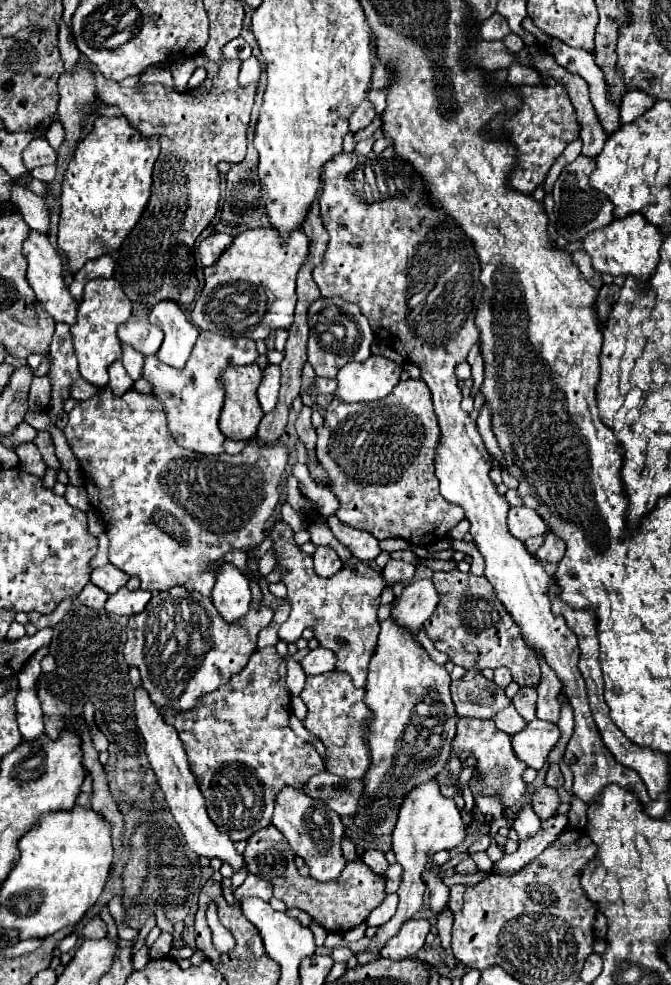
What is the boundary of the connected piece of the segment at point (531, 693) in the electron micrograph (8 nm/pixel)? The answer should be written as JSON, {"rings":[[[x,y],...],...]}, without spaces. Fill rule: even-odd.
{"rings":[[[528,686],[528,688],[520,688],[518,694],[512,698],[512,704],[514,708],[520,712],[520,716],[528,722],[536,720],[536,698],[538,698],[538,692],[536,688]]]}

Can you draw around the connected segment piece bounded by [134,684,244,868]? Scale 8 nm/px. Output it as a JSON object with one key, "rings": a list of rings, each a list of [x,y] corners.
{"rings":[[[140,684],[134,692],[134,700],[136,700],[136,722],[138,728],[142,732],[142,738],[146,742],[146,756],[152,764],[152,770],[156,772],[156,780],[166,796],[166,804],[176,820],[176,824],[180,826],[186,844],[190,850],[194,850],[198,856],[206,856],[206,858],[220,858],[222,862],[228,862],[232,868],[242,868],[244,860],[242,856],[236,852],[232,840],[218,832],[218,828],[212,824],[212,820],[206,814],[206,806],[204,806],[204,796],[188,768],[186,762],[186,752],[178,740],[178,732],[168,726],[168,722],[164,720],[162,712],[156,708],[156,704],[150,700],[148,692],[144,692],[144,686]]]}

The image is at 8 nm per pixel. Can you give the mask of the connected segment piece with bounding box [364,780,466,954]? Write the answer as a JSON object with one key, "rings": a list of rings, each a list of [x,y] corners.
{"rings":[[[428,780],[428,782],[420,784],[420,786],[412,788],[412,792],[408,792],[408,796],[404,796],[404,800],[400,804],[396,828],[392,832],[392,848],[396,852],[396,862],[404,868],[402,884],[398,888],[400,904],[398,904],[394,918],[388,920],[386,924],[378,926],[378,932],[374,934],[372,942],[368,944],[368,948],[364,952],[380,954],[386,940],[392,938],[404,922],[408,922],[410,918],[414,918],[420,912],[422,900],[424,900],[424,890],[426,890],[422,886],[420,874],[424,870],[424,864],[428,862],[428,856],[432,856],[434,852],[440,852],[440,850],[454,850],[464,840],[464,836],[466,836],[466,830],[460,820],[460,810],[456,808],[452,798],[442,796],[436,780]]]}

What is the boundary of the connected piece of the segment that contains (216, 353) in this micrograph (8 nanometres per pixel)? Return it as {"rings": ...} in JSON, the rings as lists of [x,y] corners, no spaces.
{"rings":[[[200,332],[198,342],[182,370],[172,368],[156,356],[144,358],[144,372],[142,376],[152,384],[152,396],[156,396],[166,412],[168,430],[172,432],[174,440],[188,450],[200,454],[222,454],[224,434],[218,428],[218,416],[222,412],[224,402],[224,386],[220,384],[220,370],[226,366],[242,366],[256,362],[258,352],[252,338],[224,338],[212,332]]]}

